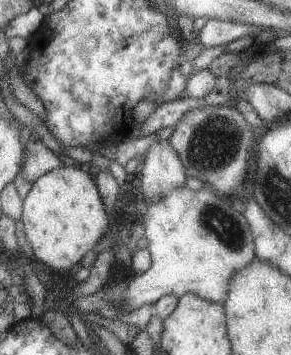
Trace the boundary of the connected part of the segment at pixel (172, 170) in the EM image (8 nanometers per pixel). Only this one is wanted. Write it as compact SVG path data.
M157 139L144 152L141 160L141 180L145 204L161 200L177 188L187 184L185 167L169 139Z

